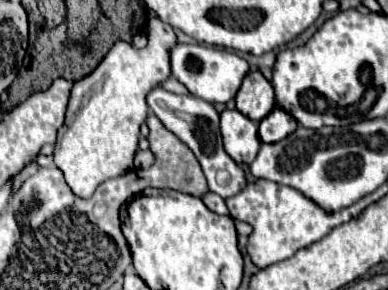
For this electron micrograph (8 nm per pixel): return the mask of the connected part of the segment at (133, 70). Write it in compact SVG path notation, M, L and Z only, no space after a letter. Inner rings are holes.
M159 18L149 20L146 35L148 43L141 50L127 42L115 42L99 66L73 86L65 124L57 132L53 164L63 172L65 182L79 198L89 198L107 178L133 170L139 126L147 118L145 96L171 76L169 48L177 44L173 28Z

